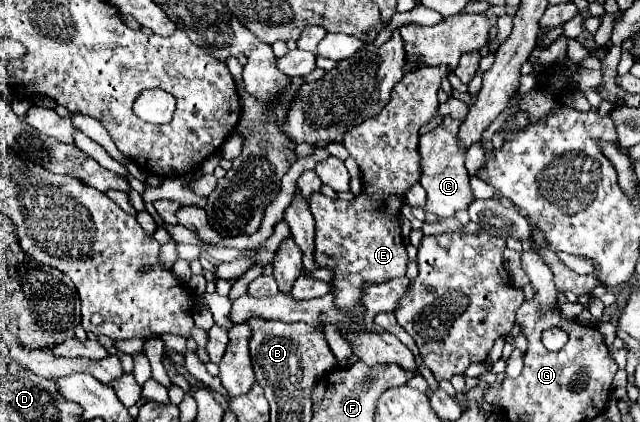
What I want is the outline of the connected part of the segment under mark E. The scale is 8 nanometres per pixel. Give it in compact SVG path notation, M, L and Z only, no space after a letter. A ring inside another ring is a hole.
M420 67L406 73L392 89L392 99L380 115L348 129L342 145L348 149L350 157L356 159L362 171L364 189L358 197L352 201L335 200L316 192L308 201L316 221L314 259L318 267L328 267L334 273L330 281L334 305L350 317L364 319L362 295L366 285L384 283L406 273L408 255L400 231L400 213L404 193L420 179L418 129L434 117L440 105L436 93L440 89L440 79L446 73L446 67ZM398 167L408 167L410 173L394 175L392 171L398 171Z

